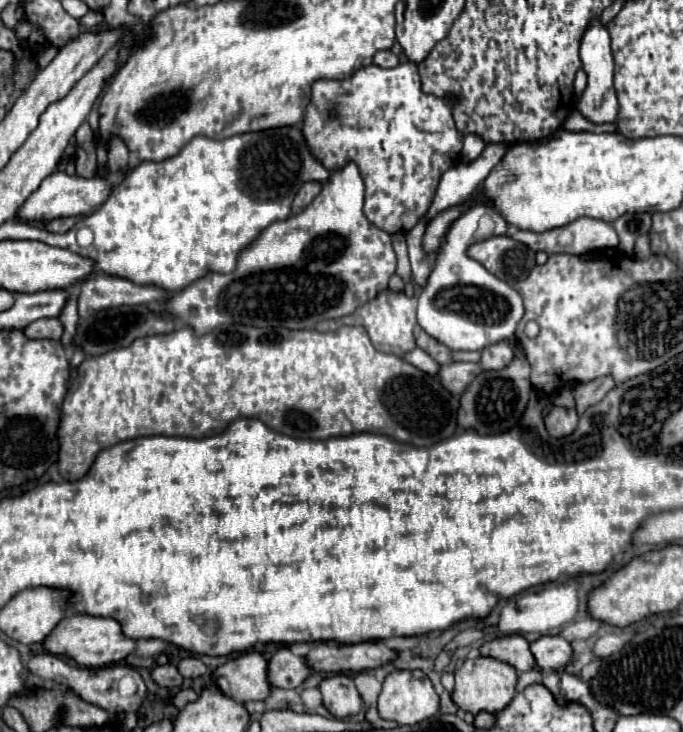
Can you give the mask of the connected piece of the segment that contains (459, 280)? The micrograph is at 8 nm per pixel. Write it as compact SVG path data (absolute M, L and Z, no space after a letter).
M483 203L467 209L449 229L433 273L419 295L417 323L439 343L453 351L481 351L493 343L507 341L515 335L517 323L523 317L521 295L505 281L491 275L485 267L467 267L469 245L489 239L497 233L505 233L507 223L497 217L495 207Z

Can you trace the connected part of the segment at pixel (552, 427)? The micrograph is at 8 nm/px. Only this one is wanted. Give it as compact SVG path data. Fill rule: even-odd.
M553 405L551 411L545 415L545 427L551 437L565 437L577 429L579 415L575 409L565 409Z

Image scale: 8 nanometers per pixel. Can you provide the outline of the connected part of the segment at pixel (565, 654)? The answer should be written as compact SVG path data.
M545 635L531 643L531 653L537 661L537 667L543 671L557 671L573 661L573 649L567 639L561 635Z

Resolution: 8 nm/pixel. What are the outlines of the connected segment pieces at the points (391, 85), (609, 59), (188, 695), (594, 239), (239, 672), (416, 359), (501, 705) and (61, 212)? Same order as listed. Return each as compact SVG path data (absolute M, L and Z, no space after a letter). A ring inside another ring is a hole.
M413 61L399 63L393 69L377 65L361 67L347 79L319 79L313 85L311 103L303 119L303 135L315 159L319 159L329 171L341 169L345 163L355 161L365 185L365 215L367 219L387 233L407 233L429 207L433 191L441 175L457 163L463 149L461 131L455 127L453 107L457 99L453 95L435 97L421 89L417 65Z
M593 21L591 27L583 35L581 61L583 61L583 69L587 73L587 87L577 103L577 109L593 123L615 123L617 111L619 111L619 103L617 103L617 95L615 95L615 87L613 87L613 65L615 63L613 63L613 55L611 55L609 33L599 21Z
M181 689L173 699L171 699L171 703L177 707L177 709L183 709L189 701L193 701L193 699L197 699L197 693L193 691L193 689Z
M585 217L543 233L515 231L511 237L517 239L519 243L525 243L533 251L545 251L549 255L551 253L583 255L593 249L619 245L619 237L613 225L599 219L585 219Z
M255 651L239 655L215 669L213 683L241 703L267 699L271 693L271 683L267 679L267 659L263 653Z
M413 349L413 351L409 351L405 357L403 357L405 361L409 361L411 365L415 365L417 369L421 369L421 371L425 371L427 375L437 375L439 373L439 363L429 355L429 353L425 353L423 349Z
M477 657L477 659L465 659L457 669L455 669L455 691L453 691L453 701L459 709L477 715L479 711L487 713L499 713L505 709L513 695L515 695L515 685L517 685L517 671L493 657Z
M55 171L53 175L45 177L41 181L41 187L29 195L29 199L19 207L17 219L25 221L53 221L57 217L75 217L75 215L87 215L95 205L103 203L109 195L109 183L103 177L83 179L77 175L67 175L65 171Z

